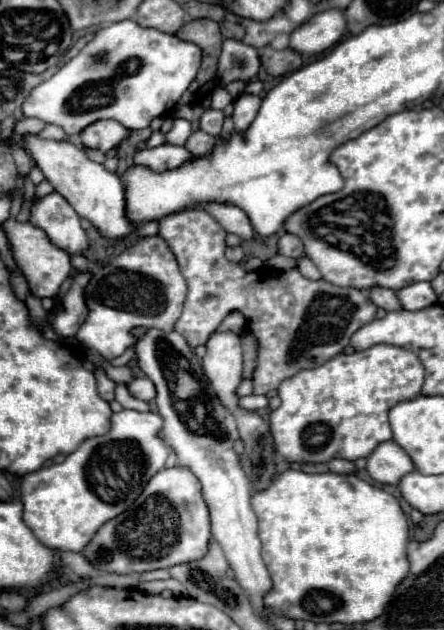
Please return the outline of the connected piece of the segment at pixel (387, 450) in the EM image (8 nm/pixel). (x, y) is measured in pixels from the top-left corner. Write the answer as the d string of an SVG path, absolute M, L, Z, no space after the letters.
M390 440L368 456L366 470L380 484L398 484L406 474L414 472L416 466L412 458L396 442Z

